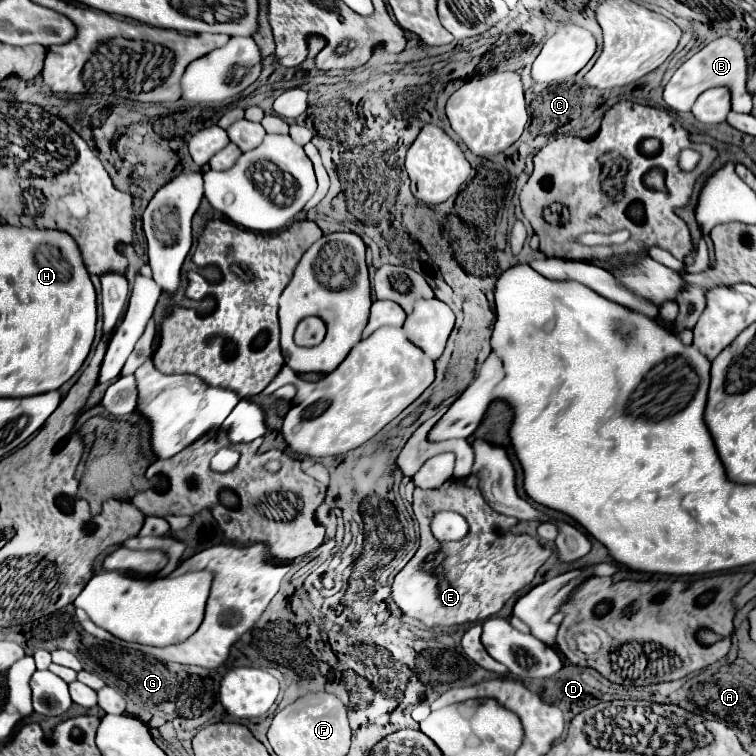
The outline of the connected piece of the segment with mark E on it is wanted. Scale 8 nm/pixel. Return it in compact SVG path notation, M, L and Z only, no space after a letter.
M470 477L470 483L466 479L450 479L436 491L414 489L412 509L420 523L420 533L428 531L434 511L440 509L458 511L470 525L470 533L458 543L420 539L418 551L392 581L392 599L398 609L426 627L474 623L498 613L514 593L530 585L538 567L552 553L530 535L514 535L510 529L518 519L496 513L482 499L474 477Z

